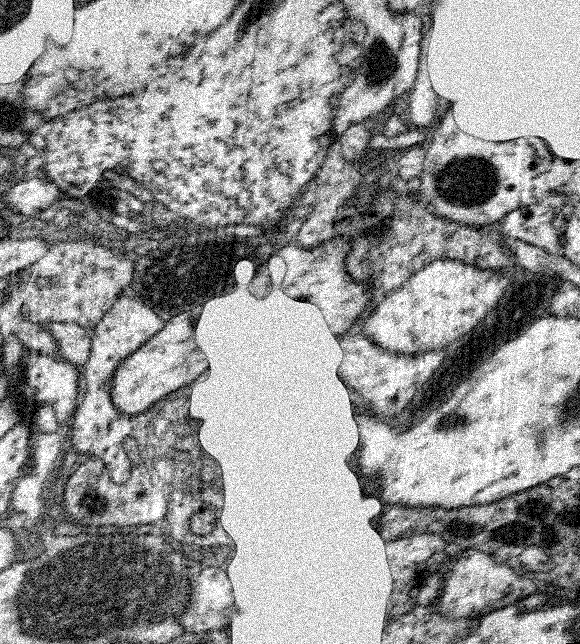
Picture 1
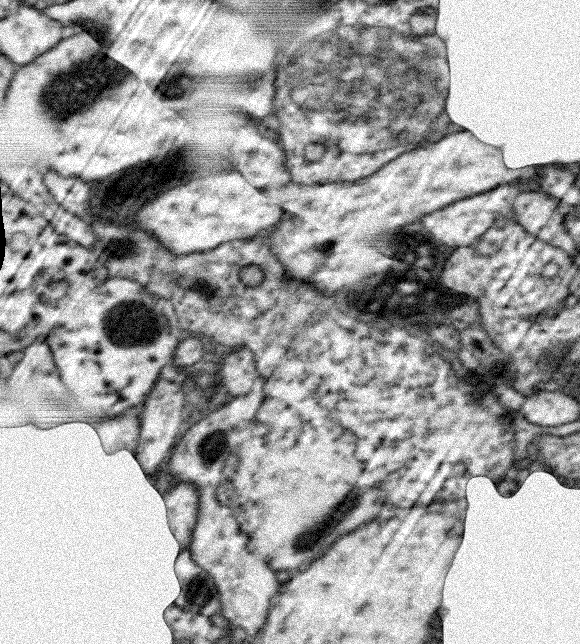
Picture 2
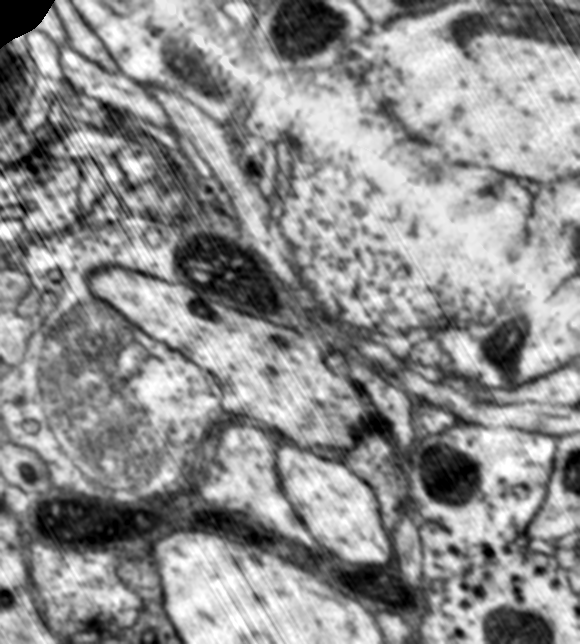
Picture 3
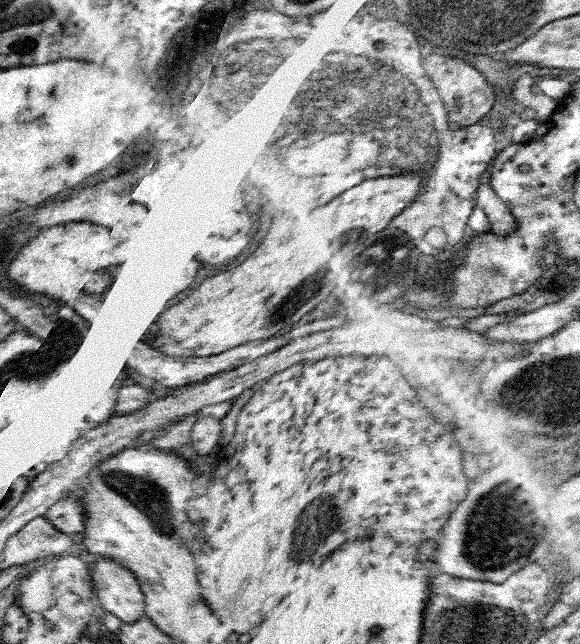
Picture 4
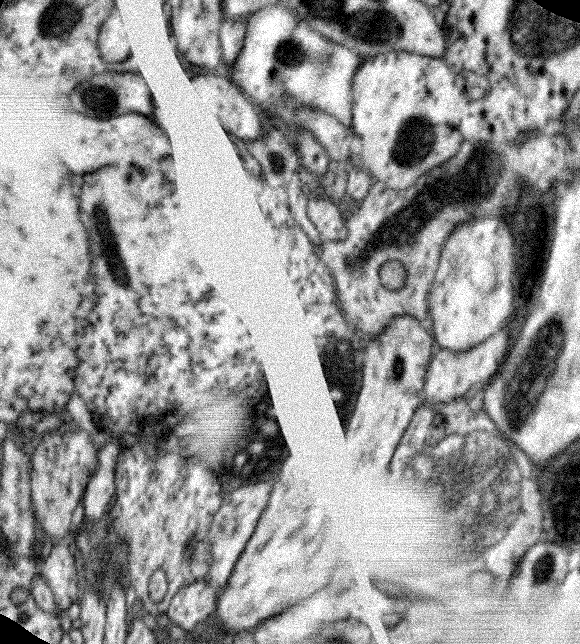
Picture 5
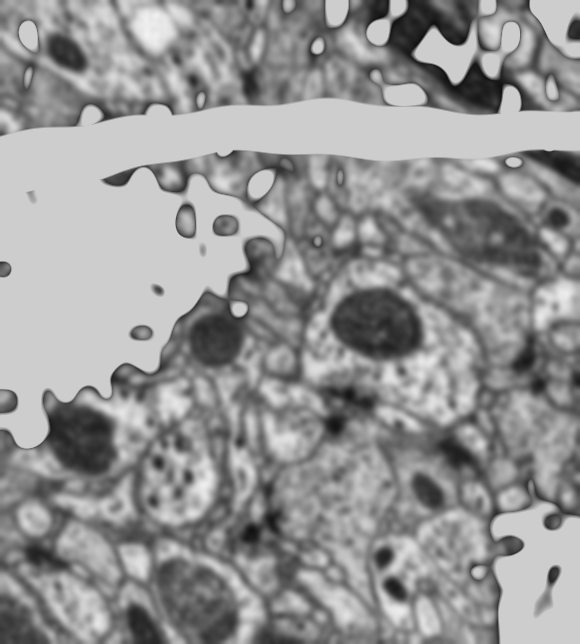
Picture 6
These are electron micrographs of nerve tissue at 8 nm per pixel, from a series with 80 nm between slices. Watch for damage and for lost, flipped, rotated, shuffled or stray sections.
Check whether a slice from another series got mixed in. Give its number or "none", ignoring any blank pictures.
6

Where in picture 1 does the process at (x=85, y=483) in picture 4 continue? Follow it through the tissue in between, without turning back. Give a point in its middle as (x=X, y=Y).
(x=390, y=48)

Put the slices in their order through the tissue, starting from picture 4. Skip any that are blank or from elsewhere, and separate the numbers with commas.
4, 3, 1, 2, 5

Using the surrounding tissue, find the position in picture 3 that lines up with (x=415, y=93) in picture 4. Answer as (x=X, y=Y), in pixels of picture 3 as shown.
(x=52, y=353)

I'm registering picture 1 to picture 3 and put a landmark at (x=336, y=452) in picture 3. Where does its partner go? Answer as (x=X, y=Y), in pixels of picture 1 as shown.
(x=397, y=271)

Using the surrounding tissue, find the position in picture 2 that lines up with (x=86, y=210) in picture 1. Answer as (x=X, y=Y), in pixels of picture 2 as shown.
(x=514, y=362)

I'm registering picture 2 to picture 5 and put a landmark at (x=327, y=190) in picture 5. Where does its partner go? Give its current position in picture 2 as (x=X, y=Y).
(x=216, y=377)

